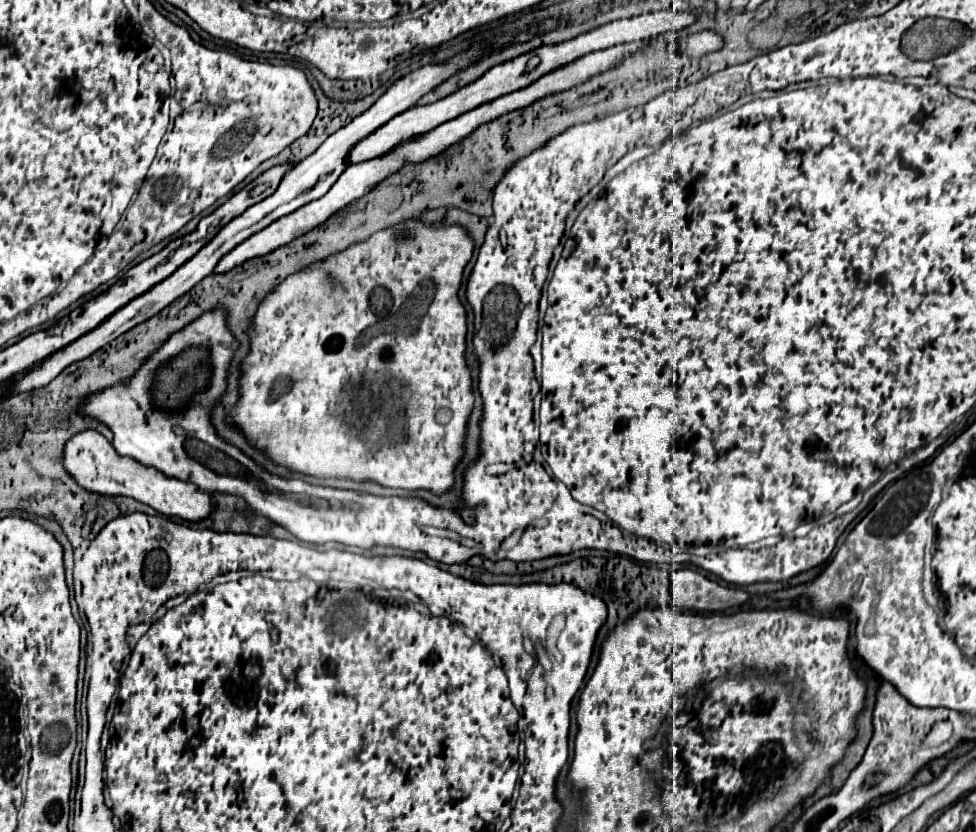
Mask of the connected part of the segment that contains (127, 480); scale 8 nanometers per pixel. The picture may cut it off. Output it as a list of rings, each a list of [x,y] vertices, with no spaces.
[[[95,430],[79,432],[77,436],[73,436],[71,442],[67,442],[65,468],[67,472],[71,472],[71,476],[75,476],[77,484],[87,488],[89,492],[109,494],[109,496],[131,496],[165,516],[177,516],[187,522],[201,522],[209,518],[215,510],[209,492],[197,488],[191,482],[169,478],[163,472],[143,466],[129,456],[119,456],[113,444]]]

